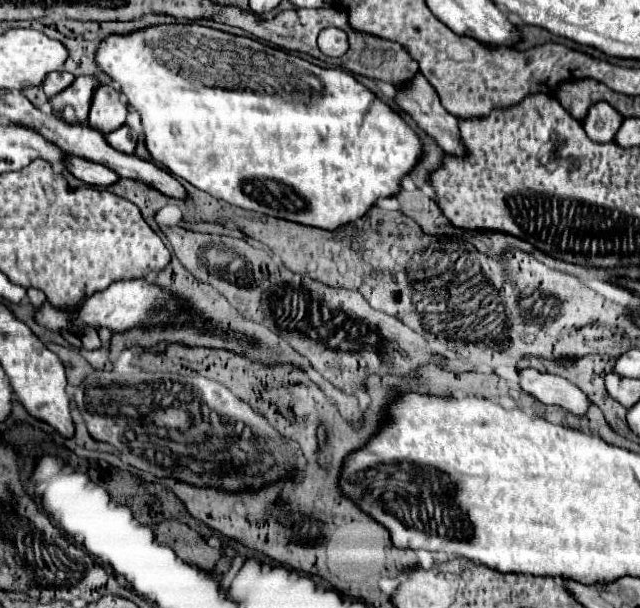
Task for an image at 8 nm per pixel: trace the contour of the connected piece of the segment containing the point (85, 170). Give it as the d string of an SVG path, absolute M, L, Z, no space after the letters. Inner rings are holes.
M74 155L64 157L64 169L68 169L76 179L80 179L88 185L106 187L106 185L112 185L118 181L118 175L112 169L108 169L100 163L92 163L88 159L74 157Z

